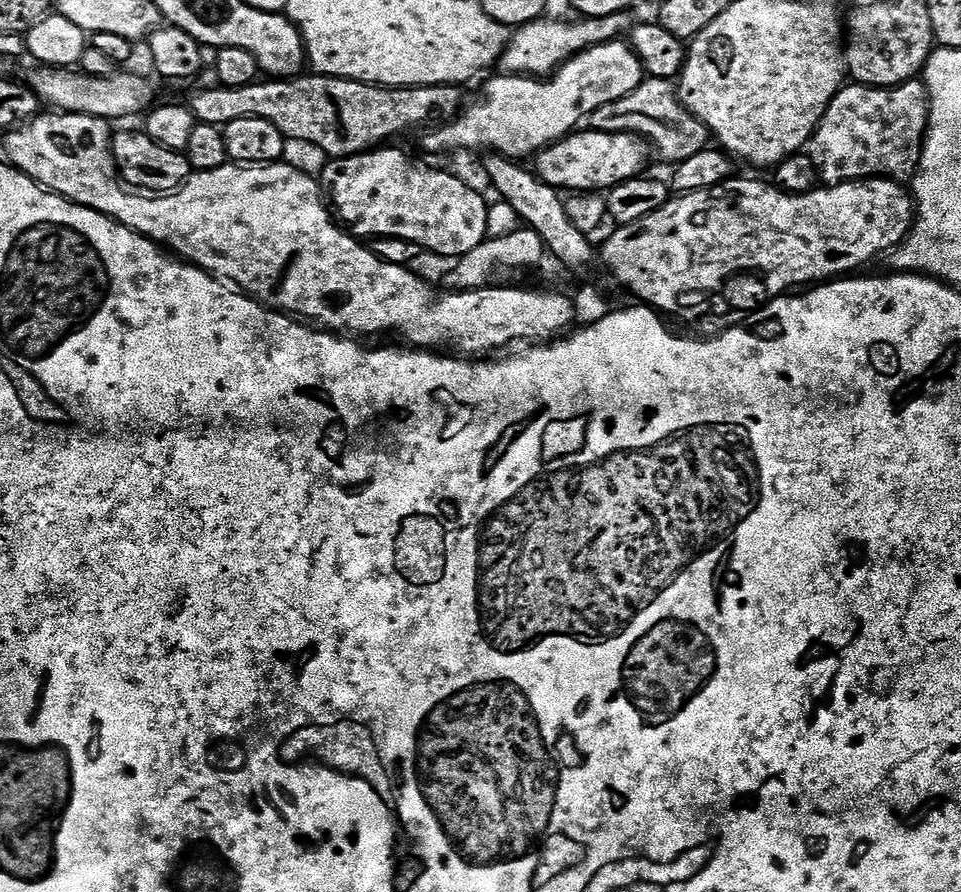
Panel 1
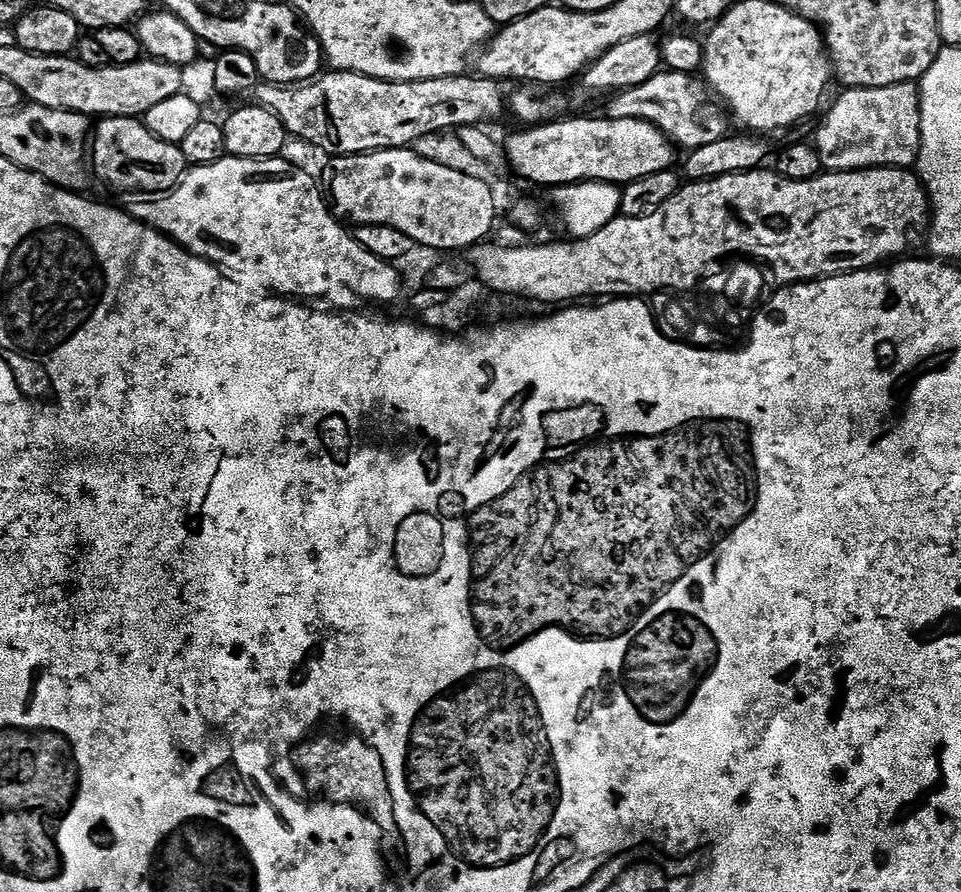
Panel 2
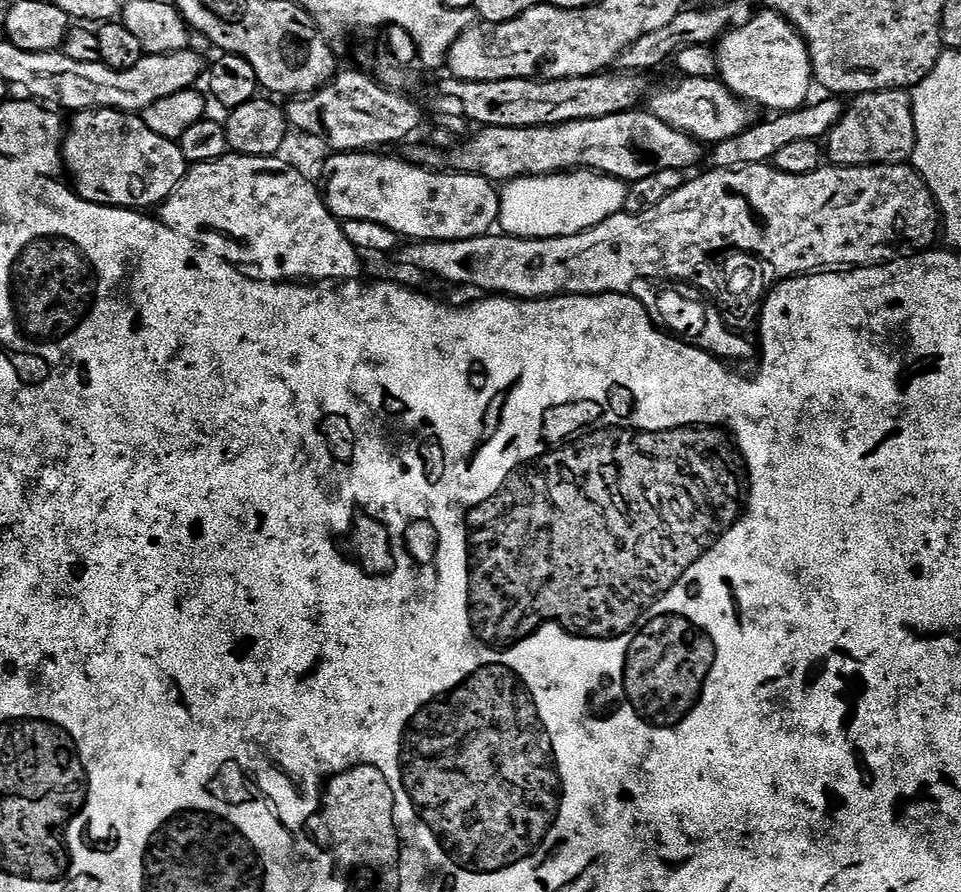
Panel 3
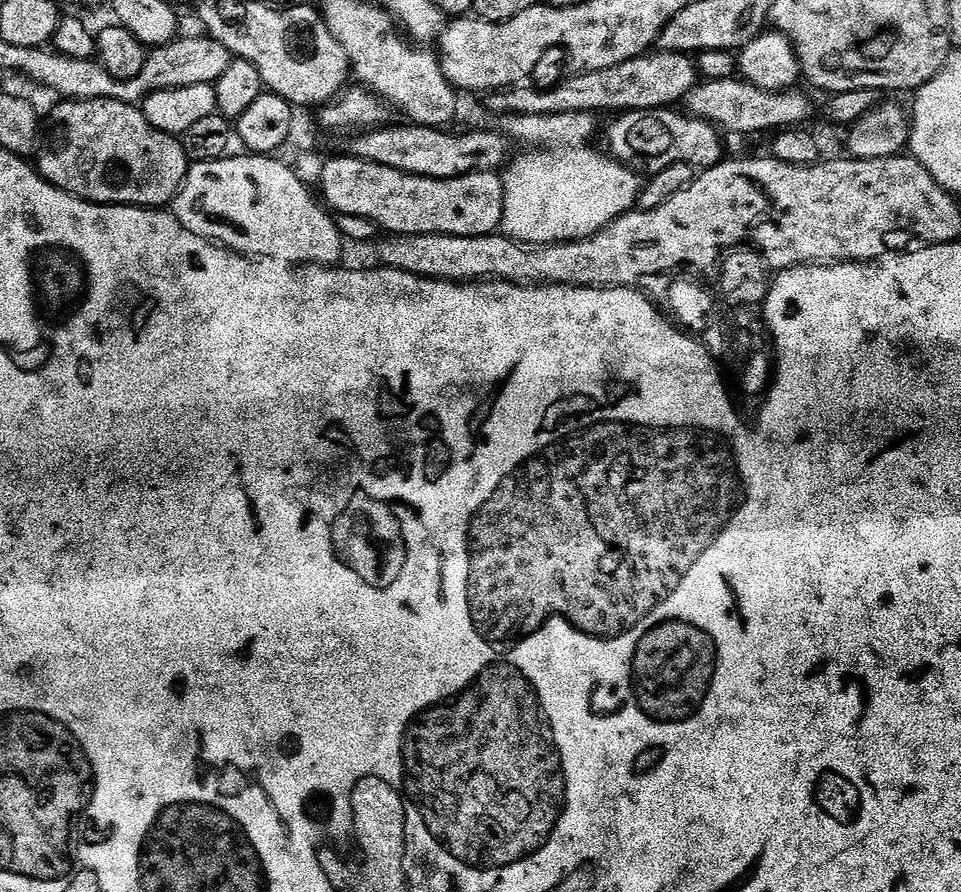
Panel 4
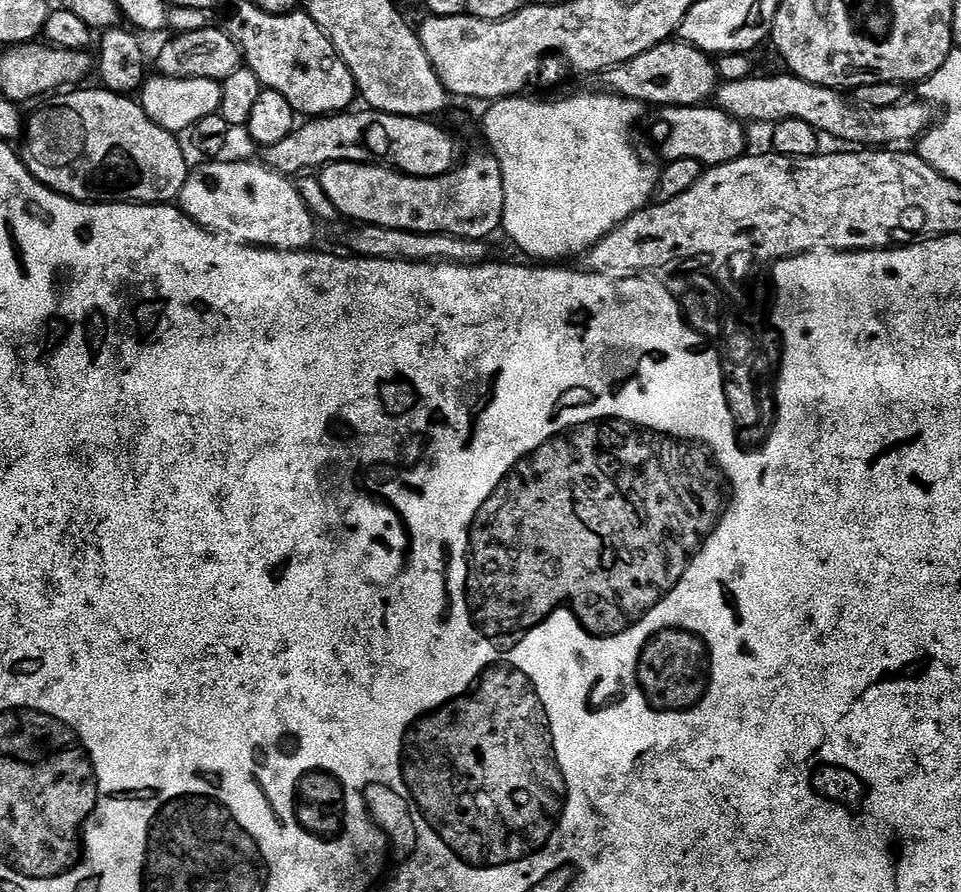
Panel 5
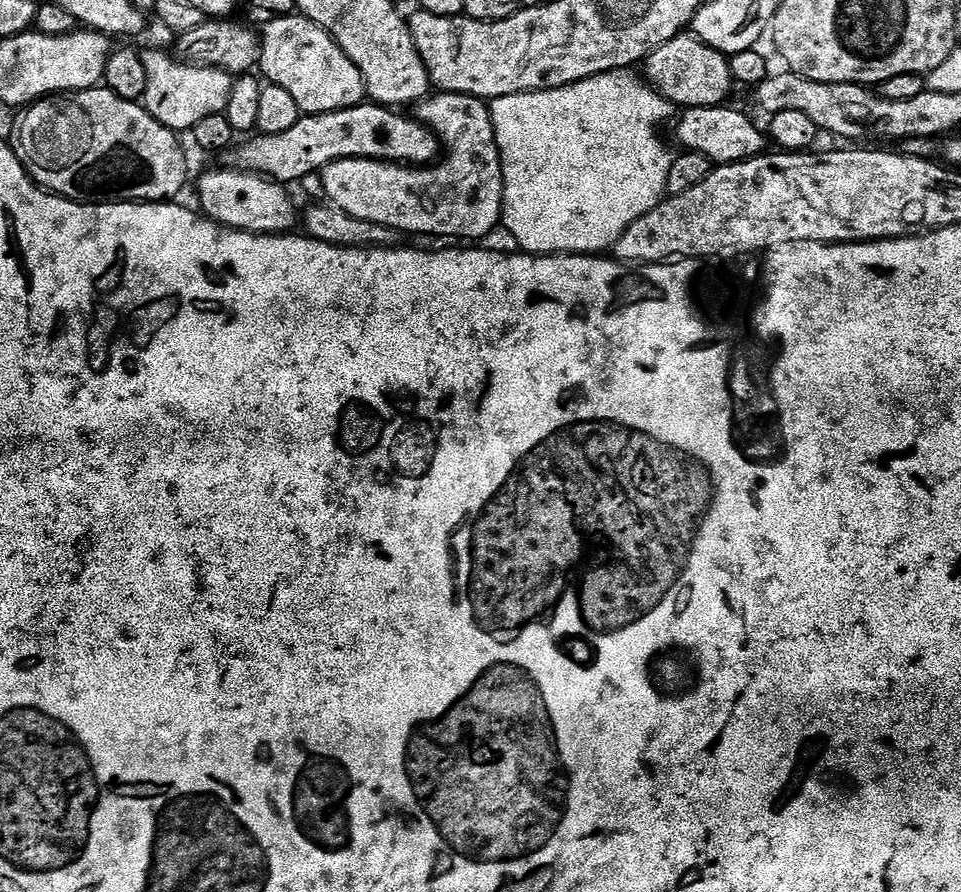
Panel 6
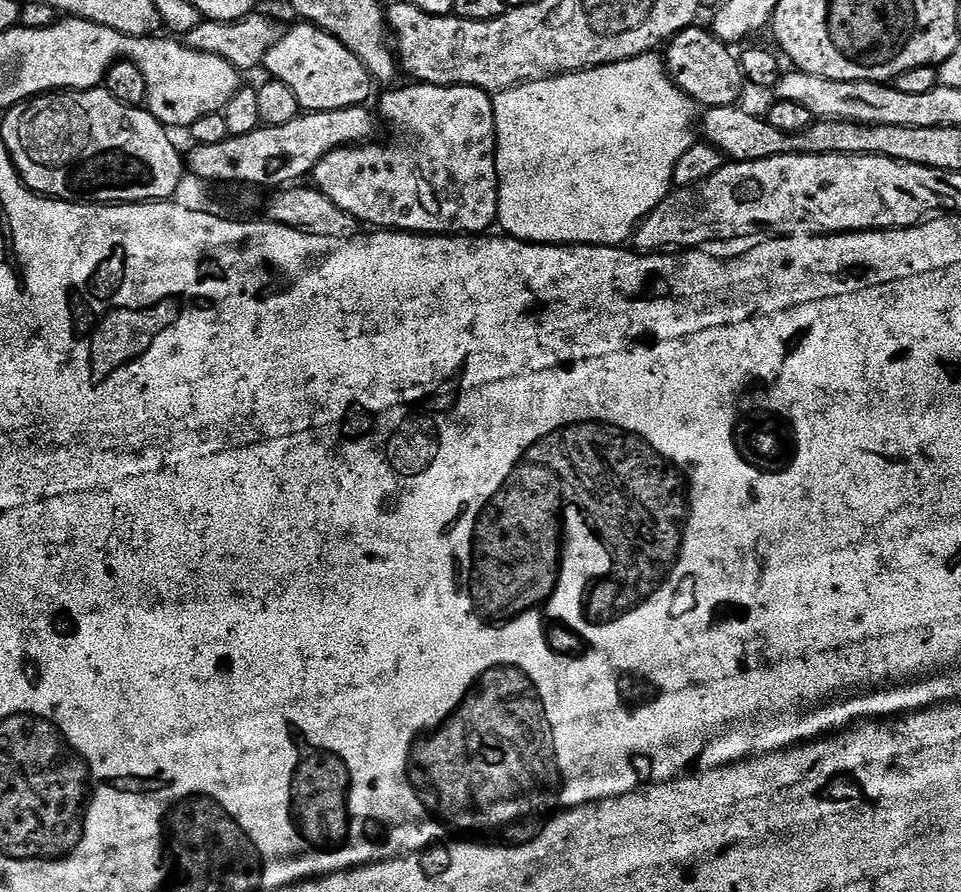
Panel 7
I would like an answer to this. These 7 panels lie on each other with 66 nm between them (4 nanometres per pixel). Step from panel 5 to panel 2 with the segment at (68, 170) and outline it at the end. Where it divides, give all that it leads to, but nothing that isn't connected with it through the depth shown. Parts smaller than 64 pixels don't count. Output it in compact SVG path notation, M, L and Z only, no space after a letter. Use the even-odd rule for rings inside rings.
M106 116L97 124L90 140L90 168L95 179L97 176L116 192L167 194L179 186L186 171L179 144L162 142L135 116Z

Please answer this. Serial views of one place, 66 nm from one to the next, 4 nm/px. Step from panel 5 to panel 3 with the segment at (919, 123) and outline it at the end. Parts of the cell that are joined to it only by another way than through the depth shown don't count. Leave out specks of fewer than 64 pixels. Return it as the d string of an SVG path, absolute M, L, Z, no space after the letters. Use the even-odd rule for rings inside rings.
M685 76L677 81L677 84L668 84L657 92L655 89L646 104L647 111L662 118L662 122L674 126L674 130L690 134L695 140L699 140L701 145L713 146L742 134L754 124L753 105L741 96L735 96L723 80Z

